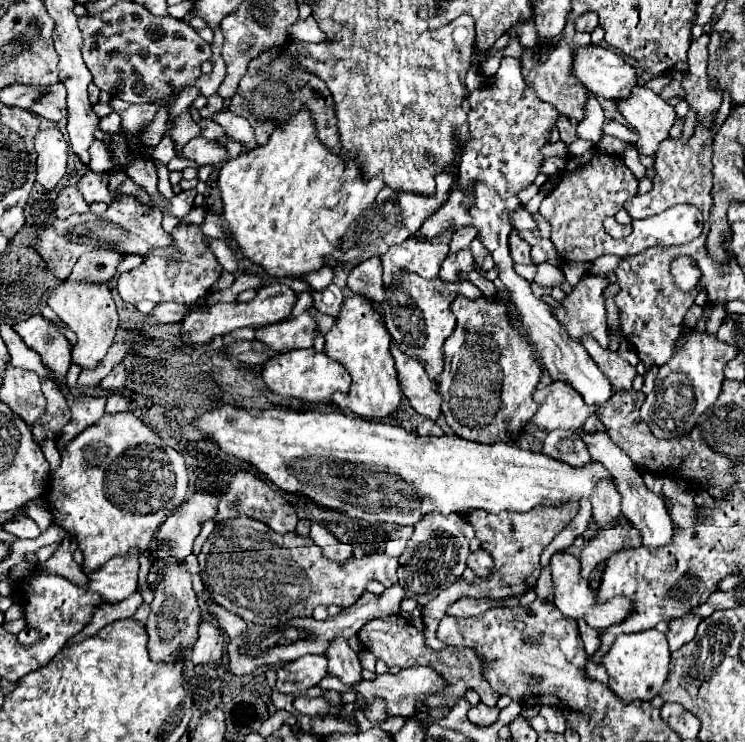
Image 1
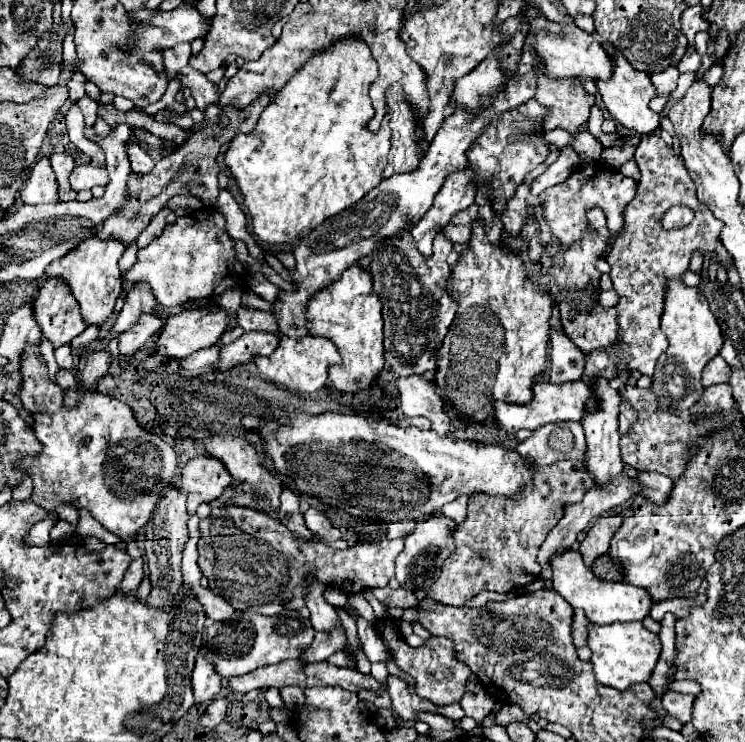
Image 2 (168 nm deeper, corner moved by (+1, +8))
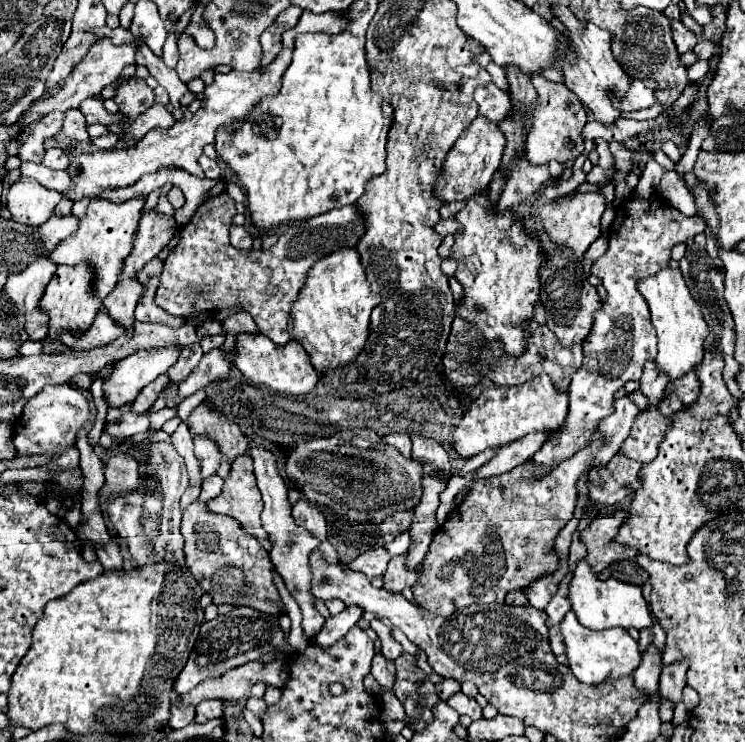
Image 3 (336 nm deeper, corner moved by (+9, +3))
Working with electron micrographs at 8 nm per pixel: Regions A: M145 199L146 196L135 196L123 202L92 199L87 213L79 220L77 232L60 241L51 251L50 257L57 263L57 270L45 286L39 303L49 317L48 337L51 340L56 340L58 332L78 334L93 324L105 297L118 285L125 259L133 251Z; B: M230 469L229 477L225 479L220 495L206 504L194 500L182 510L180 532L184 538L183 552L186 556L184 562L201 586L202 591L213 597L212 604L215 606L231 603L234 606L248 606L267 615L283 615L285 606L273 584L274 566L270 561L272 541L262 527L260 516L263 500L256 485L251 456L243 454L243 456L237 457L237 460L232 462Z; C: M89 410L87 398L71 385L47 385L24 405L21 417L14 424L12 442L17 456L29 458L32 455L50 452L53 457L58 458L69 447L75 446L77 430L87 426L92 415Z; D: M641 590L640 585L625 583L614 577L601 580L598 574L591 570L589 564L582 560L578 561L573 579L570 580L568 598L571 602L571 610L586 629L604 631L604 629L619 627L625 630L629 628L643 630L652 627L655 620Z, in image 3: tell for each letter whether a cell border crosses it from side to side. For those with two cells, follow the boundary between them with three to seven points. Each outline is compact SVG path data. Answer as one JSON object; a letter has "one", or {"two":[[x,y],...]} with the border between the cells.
{"A":{"two":[[57,266],[61,263],[76,264],[84,262],[93,273],[93,293],[102,302]]},"B":{"two":[[206,504],[205,506],[211,512],[231,517],[269,552]]},"C":"one","D":"one"}

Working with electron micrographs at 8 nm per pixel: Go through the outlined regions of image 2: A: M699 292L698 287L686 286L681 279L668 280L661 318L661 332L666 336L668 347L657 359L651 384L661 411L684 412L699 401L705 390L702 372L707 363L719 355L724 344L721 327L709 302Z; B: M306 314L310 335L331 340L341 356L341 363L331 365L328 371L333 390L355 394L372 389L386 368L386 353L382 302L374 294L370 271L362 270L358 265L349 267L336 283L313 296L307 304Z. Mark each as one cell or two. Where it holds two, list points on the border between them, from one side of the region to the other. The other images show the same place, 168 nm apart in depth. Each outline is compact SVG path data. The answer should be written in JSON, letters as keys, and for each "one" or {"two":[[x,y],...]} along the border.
{"A":"one","B":"one"}

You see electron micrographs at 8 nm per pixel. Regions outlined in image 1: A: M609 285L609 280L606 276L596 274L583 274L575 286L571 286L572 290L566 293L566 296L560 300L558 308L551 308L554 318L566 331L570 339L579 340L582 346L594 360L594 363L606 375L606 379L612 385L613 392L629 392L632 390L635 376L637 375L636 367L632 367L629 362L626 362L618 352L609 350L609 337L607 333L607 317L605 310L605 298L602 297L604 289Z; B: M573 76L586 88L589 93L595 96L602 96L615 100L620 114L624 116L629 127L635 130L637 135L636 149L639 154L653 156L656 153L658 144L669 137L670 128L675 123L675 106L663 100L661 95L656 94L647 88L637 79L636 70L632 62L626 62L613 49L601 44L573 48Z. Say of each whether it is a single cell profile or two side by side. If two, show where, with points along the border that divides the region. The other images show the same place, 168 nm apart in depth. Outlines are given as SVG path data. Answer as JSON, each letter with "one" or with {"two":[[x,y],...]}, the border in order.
{"A":{"two":[[578,339],[585,334],[591,335],[607,349]]},"B":{"two":[[640,83],[625,98],[616,101]]}}

